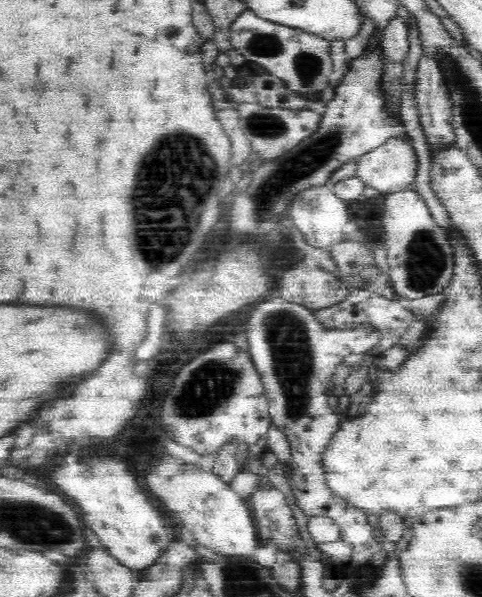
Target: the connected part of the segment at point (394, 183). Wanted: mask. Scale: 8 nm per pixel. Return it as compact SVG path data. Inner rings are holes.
M407 138L387 139L378 148L360 154L356 160L355 176L380 193L412 188L418 164Z

